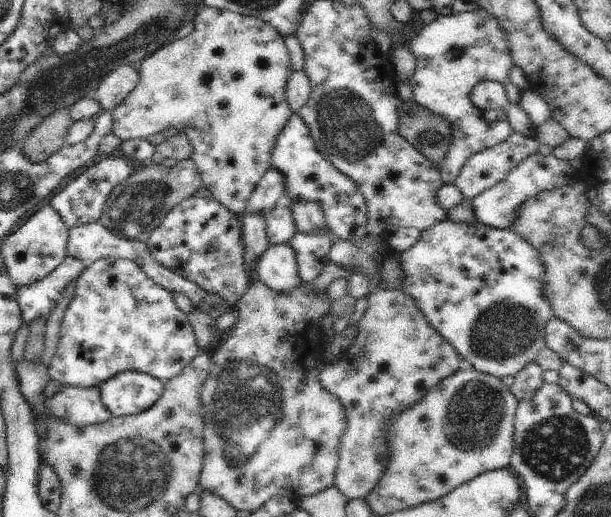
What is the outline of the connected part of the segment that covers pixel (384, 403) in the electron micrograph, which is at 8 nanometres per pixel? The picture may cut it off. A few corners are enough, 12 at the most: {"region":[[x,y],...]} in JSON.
{"region":[[383,237],[328,262],[370,278],[358,333],[320,383],[346,411],[334,486],[364,499],[388,421],[465,365],[401,287]]}

